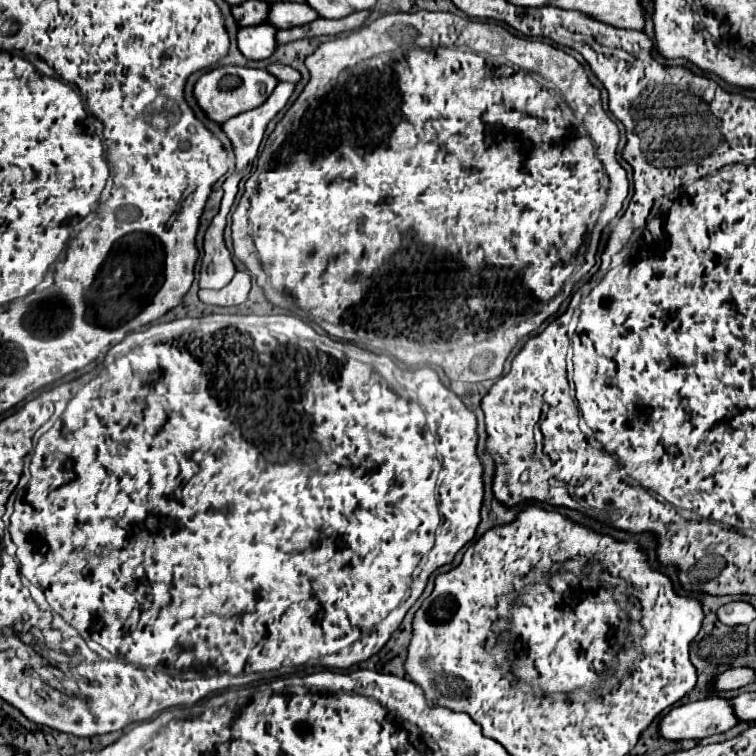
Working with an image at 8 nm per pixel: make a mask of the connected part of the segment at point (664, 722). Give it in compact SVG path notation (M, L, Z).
M707 697L681 707L673 707L659 723L659 733L665 739L703 739L723 733L739 723L731 699Z

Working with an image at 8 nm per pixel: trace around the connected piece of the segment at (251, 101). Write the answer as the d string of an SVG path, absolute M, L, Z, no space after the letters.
M217 67L207 71L205 75L199 77L199 81L195 83L195 97L199 107L207 113L209 119L217 121L217 123L225 123L227 119L247 111L247 109L255 109L261 103L267 101L267 97L273 93L273 89L277 87L277 77L273 77L271 73L267 73L265 69L251 69L251 67Z

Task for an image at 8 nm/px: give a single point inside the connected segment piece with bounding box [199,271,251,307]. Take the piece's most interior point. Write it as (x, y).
(237, 291)

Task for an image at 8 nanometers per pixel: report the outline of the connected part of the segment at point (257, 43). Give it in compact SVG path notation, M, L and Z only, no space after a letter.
M271 23L241 27L237 33L237 43L247 59L267 59L277 49L277 27Z

